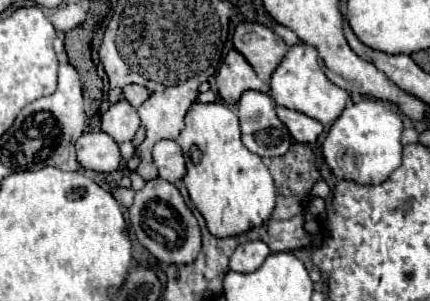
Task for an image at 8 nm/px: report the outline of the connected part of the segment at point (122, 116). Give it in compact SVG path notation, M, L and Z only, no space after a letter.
M119 101L107 109L107 113L101 117L101 131L111 135L115 143L131 141L133 135L139 129L139 115L137 111L127 103Z

